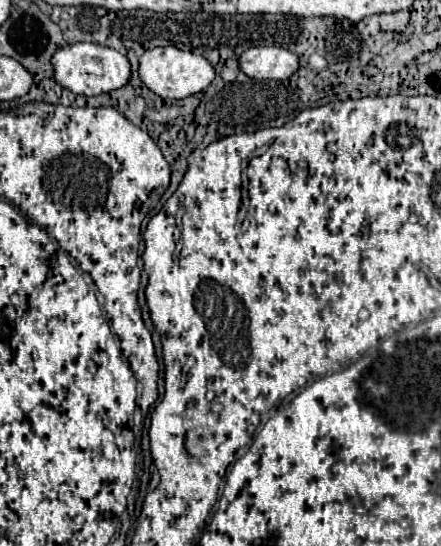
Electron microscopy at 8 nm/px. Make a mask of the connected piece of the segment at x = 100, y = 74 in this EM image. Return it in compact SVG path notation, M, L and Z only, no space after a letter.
M74 43L74 45L62 47L54 53L52 65L54 65L54 79L62 87L70 89L76 95L86 95L86 97L120 89L130 81L130 75L132 75L130 61L122 53L110 47L102 47L98 43Z

